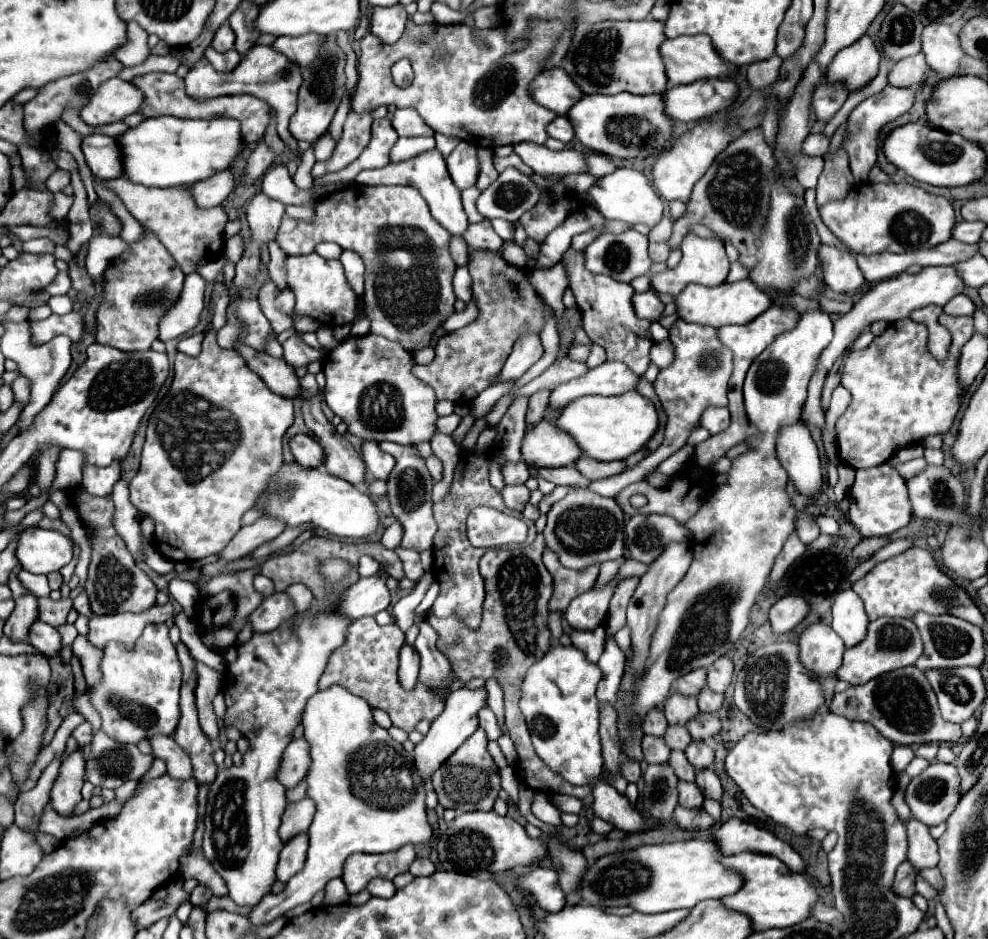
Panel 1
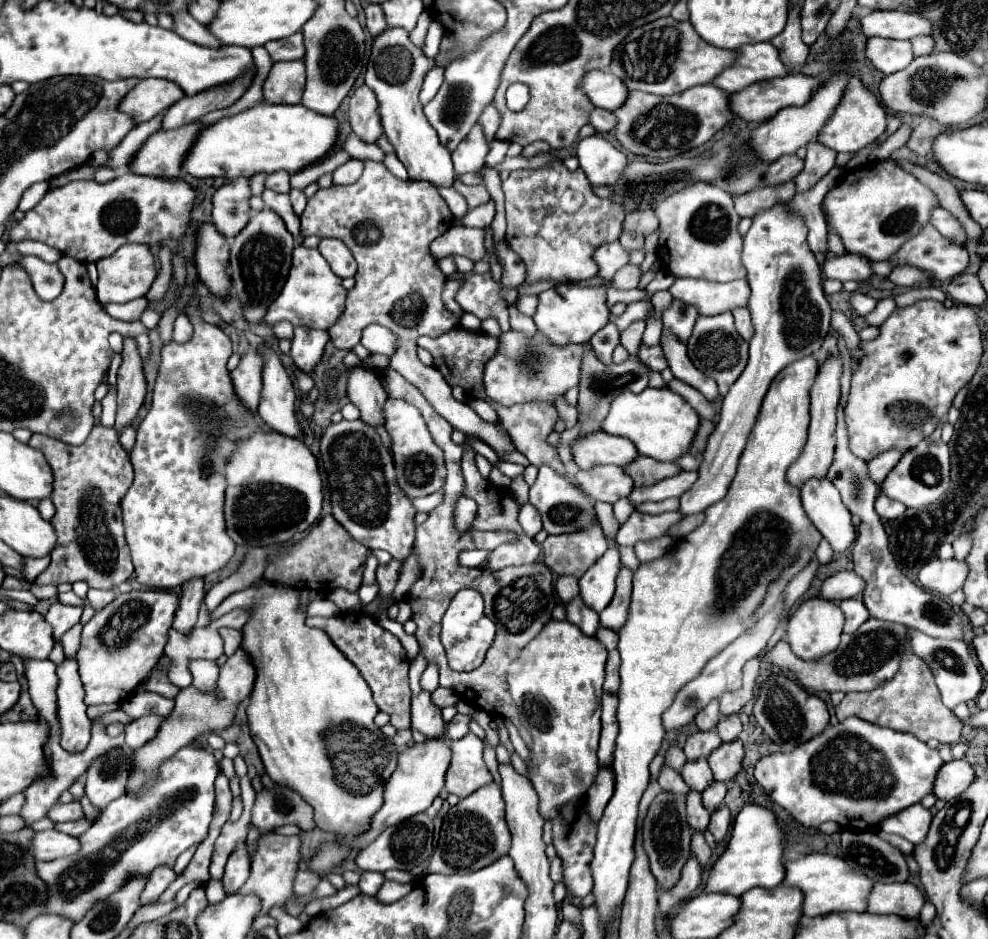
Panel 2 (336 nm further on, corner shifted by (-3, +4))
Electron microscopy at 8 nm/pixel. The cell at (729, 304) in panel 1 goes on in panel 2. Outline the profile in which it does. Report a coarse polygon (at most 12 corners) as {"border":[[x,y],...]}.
{"border":[[677,279],[669,293],[701,315],[745,307],[745,279]]}

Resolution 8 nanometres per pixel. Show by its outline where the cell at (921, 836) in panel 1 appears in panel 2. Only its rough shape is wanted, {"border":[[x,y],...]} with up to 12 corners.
{"border":[[915,803],[879,823],[913,845],[925,839],[931,811]]}

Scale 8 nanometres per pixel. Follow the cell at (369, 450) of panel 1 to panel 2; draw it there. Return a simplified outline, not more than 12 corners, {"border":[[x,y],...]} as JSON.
{"border":[[361,365],[349,367],[347,395],[361,419],[383,423],[387,393]]}

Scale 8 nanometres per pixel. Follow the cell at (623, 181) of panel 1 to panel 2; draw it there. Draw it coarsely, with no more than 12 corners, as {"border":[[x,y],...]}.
{"border":[[601,135],[581,139],[577,159],[595,185],[615,183],[625,153]]}

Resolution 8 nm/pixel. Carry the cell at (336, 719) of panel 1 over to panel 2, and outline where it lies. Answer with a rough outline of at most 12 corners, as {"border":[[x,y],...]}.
{"border":[[295,587],[249,611],[251,737],[323,831],[365,831],[399,757]]}

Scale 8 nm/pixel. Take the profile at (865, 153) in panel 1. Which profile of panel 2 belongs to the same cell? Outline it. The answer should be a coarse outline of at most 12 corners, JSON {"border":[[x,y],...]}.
{"border":[[855,75],[817,141],[857,153],[887,129],[885,109]]}

